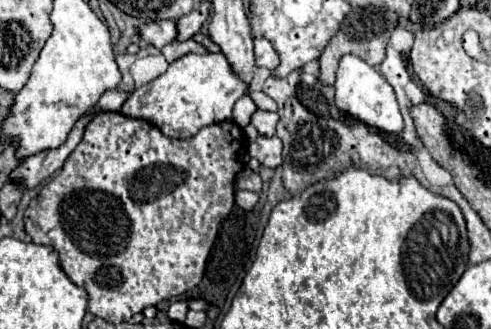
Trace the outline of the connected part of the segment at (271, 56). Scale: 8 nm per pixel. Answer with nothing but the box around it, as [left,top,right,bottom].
[254,39,280,71]

